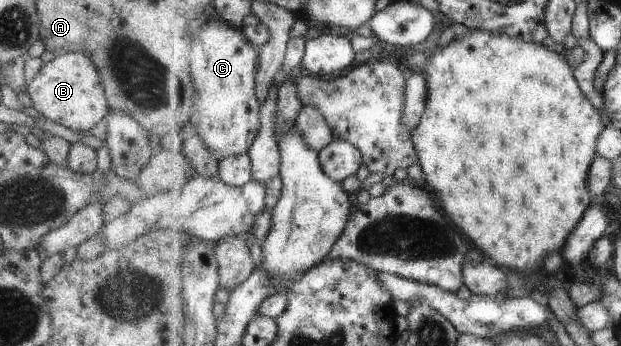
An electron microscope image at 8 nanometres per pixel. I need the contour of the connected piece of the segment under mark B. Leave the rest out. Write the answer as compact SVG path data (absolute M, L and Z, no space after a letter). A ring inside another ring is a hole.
M63 53L43 66L26 84L32 107L40 116L65 128L85 132L108 114L106 98L97 69L81 53Z

